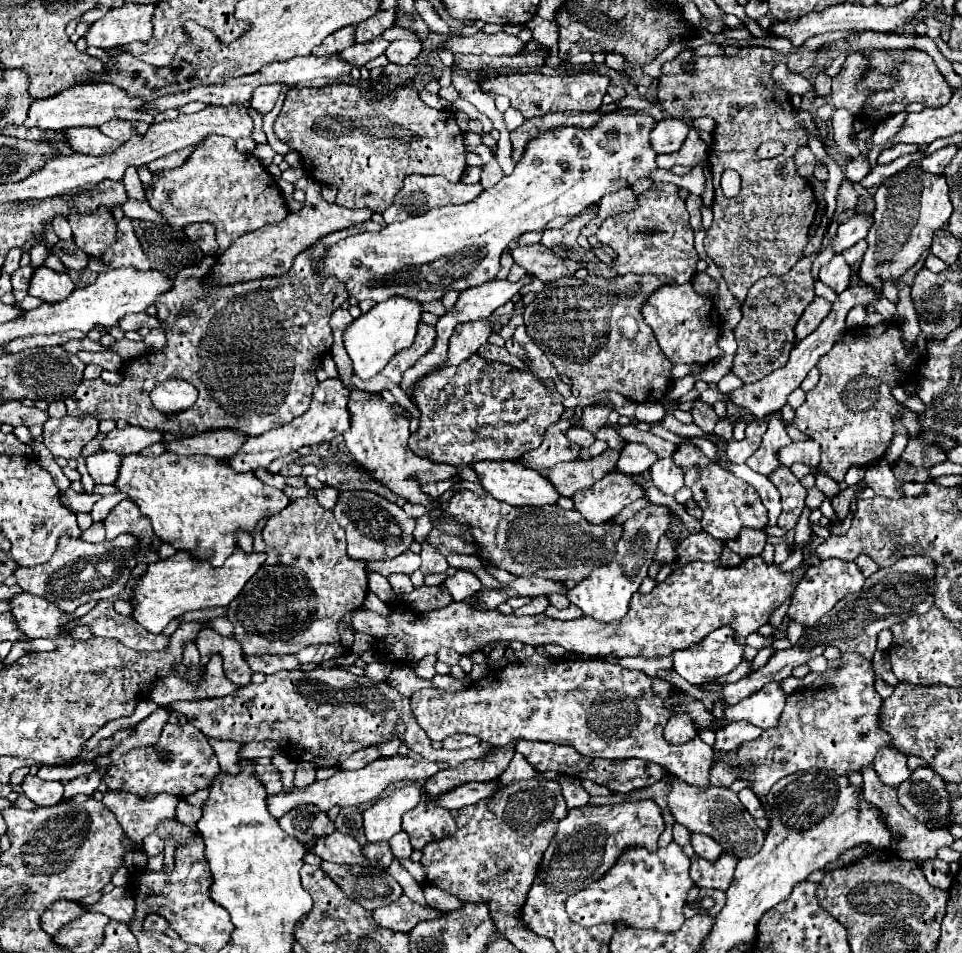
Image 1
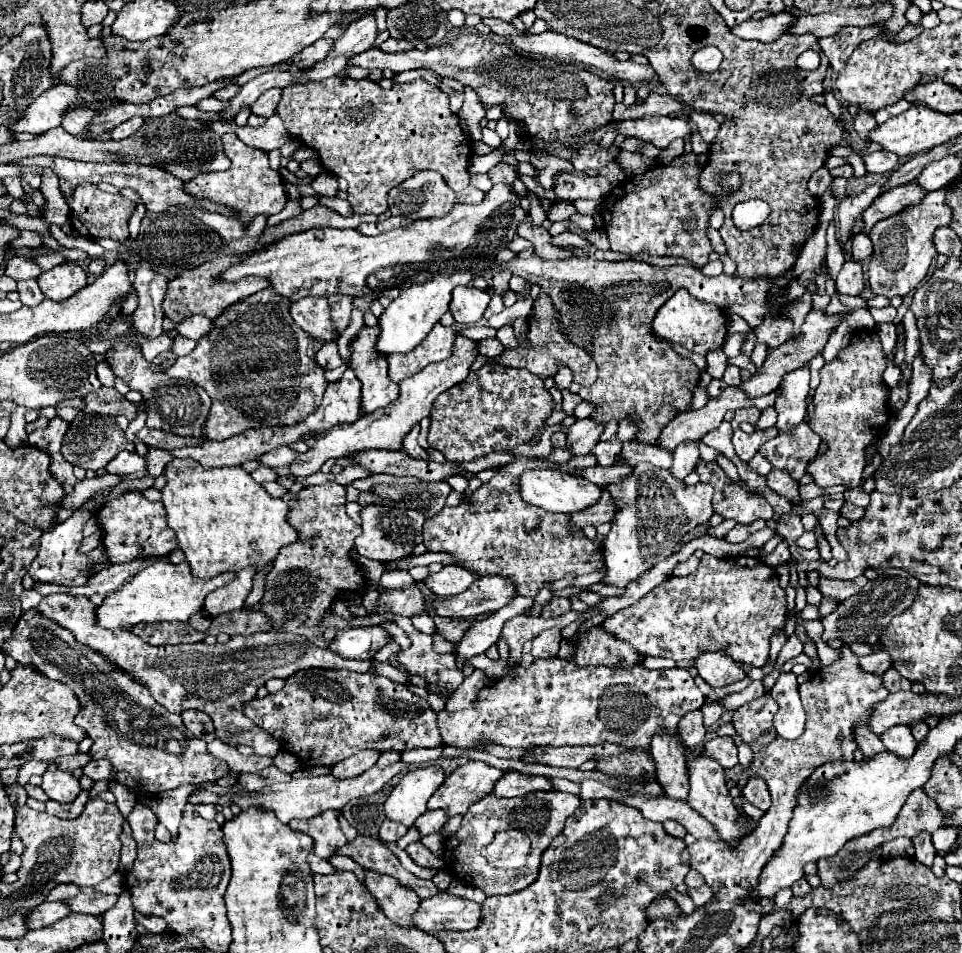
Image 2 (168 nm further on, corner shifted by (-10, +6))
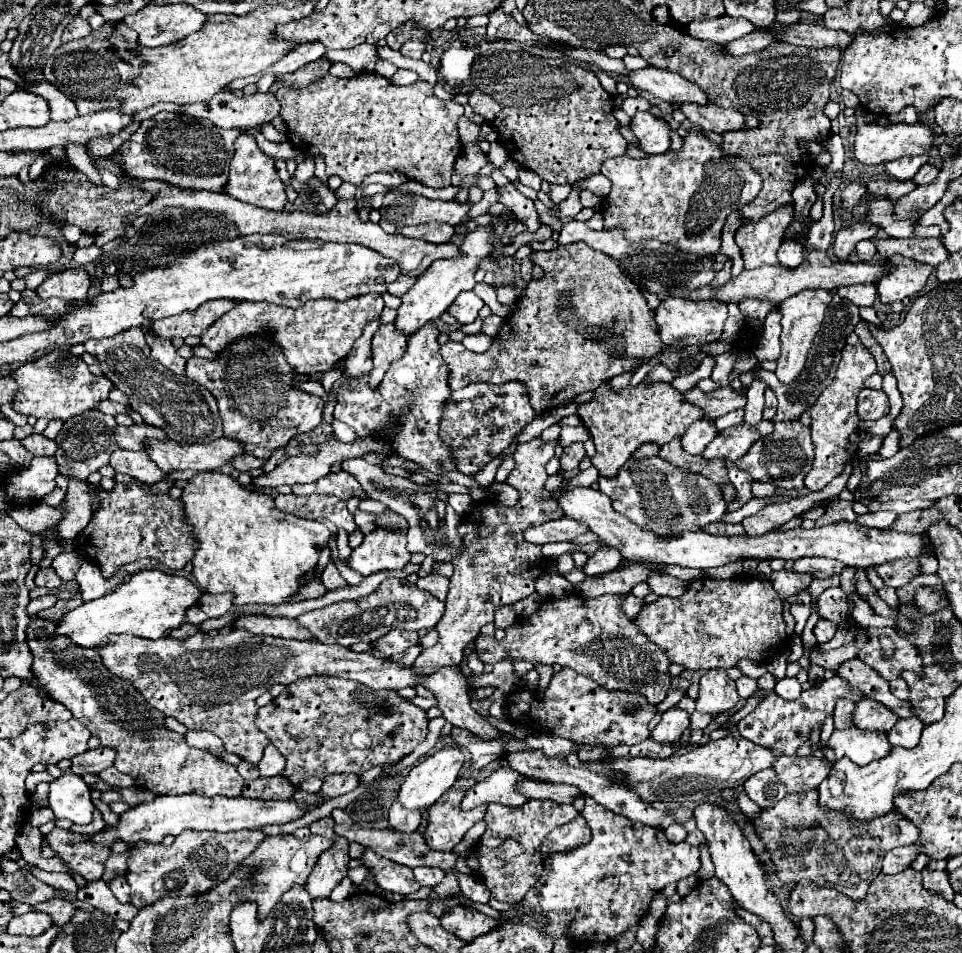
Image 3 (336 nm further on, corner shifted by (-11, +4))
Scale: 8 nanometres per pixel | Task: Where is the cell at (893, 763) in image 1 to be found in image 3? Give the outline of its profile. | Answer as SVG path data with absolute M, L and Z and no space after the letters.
M918 717L910 719L900 719L890 731L888 731L888 741L892 747L914 747L920 741L920 733L924 729L924 723Z

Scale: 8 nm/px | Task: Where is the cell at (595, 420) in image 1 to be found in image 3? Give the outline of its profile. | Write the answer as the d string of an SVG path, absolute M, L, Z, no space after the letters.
M572 443L568 447L564 447L564 453L560 457L560 463L562 463L562 469L564 471L572 471L578 467L578 463L586 457L586 451L584 451L584 445L582 443Z

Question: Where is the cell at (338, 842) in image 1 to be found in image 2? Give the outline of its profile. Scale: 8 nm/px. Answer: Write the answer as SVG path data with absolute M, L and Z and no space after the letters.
M357 837L355 841L341 847L341 851L337 851L337 853L351 857L363 869L397 879L403 887L409 887L411 891L415 891L419 895L419 899L429 899L439 893L439 889L433 885L433 881L425 881L425 879L419 879L413 873L409 873L399 863L399 859L383 843L379 843L375 839Z

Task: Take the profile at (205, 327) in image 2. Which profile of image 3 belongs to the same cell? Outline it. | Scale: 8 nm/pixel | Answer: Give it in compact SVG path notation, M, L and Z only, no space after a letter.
M376 293L352 297L348 301L334 301L334 299L308 301L298 309L270 305L270 303L242 301L240 305L236 305L236 309L224 313L218 321L214 321L214 325L210 325L210 329L206 329L206 333L202 333L200 339L210 351L218 353L230 341L242 335L270 333L274 341L278 341L278 345L284 349L286 361L292 365L296 373L314 375L314 373L330 371L338 359L344 359L352 349L354 341L362 335L366 323L378 319L382 309L384 309L382 295Z

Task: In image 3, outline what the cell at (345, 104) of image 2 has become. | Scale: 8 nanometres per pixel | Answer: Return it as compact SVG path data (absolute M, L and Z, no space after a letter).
M358 73L350 79L326 75L306 89L278 89L276 99L282 105L280 117L288 127L288 141L306 155L324 155L326 175L338 175L342 181L360 185L364 177L376 171L398 171L432 189L450 187L454 161L462 151L456 123L464 115L464 107L454 99L438 99L426 81L398 87L376 73Z

